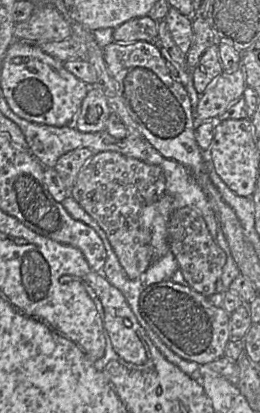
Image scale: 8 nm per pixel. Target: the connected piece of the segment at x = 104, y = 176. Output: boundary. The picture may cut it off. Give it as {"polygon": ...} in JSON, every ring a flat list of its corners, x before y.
{"polygon":[[112,151,97,152,89,158,79,171,74,186,70,189,72,197,101,227,111,244,120,265,129,279,138,278,151,265,152,251,144,225,140,220,141,210,166,193,166,181,163,170,153,164,148,164]]}

